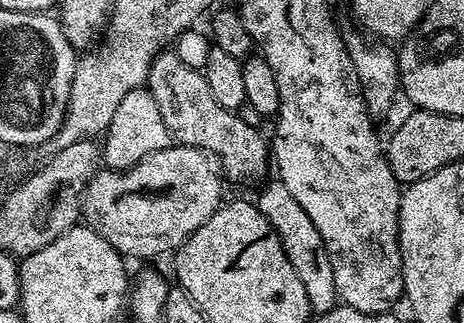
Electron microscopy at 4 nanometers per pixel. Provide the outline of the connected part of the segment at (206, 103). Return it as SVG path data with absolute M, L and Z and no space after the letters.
M166 48L157 55L149 69L147 89L159 104L159 116L167 124L170 139L183 146L194 146L212 154L226 179L233 182L257 182L271 166L271 146L265 138L240 113L223 108L211 96L204 73L187 68L172 49Z

